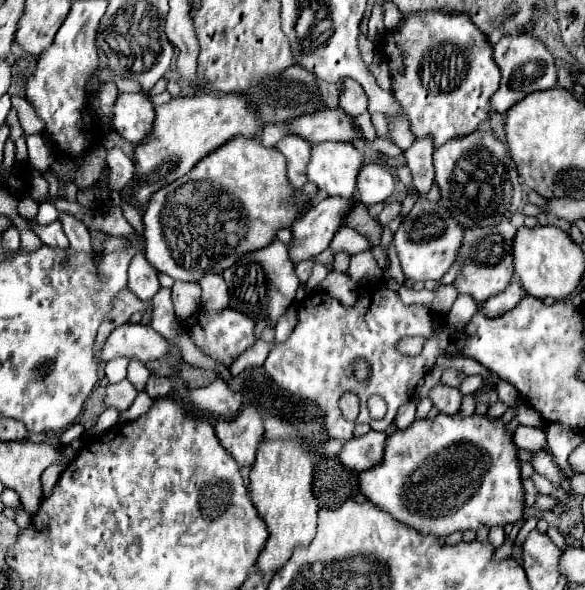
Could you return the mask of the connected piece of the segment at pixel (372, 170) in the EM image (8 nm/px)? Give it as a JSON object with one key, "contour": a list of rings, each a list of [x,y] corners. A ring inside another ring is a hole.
{"contour":[[[365,164],[357,176],[359,200],[365,206],[385,202],[395,190],[395,176],[387,166]]]}

